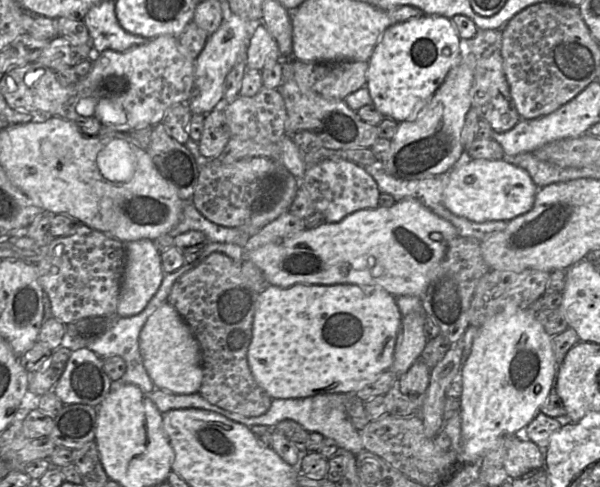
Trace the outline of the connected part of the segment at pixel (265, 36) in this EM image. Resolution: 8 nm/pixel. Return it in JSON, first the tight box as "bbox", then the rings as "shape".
{"bbox":[246,23,282,71],"shape":[[[263,23],[259,24],[249,40],[246,50],[247,69],[262,71],[282,60],[279,48]]]}

